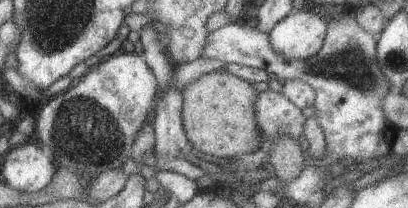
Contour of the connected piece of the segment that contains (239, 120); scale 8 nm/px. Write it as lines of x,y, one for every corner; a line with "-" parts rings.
216,69
199,76
199,79
188,83
181,91
186,136
198,152
204,152
206,156
233,159
262,146
254,108
258,92
247,80
242,80
226,70

